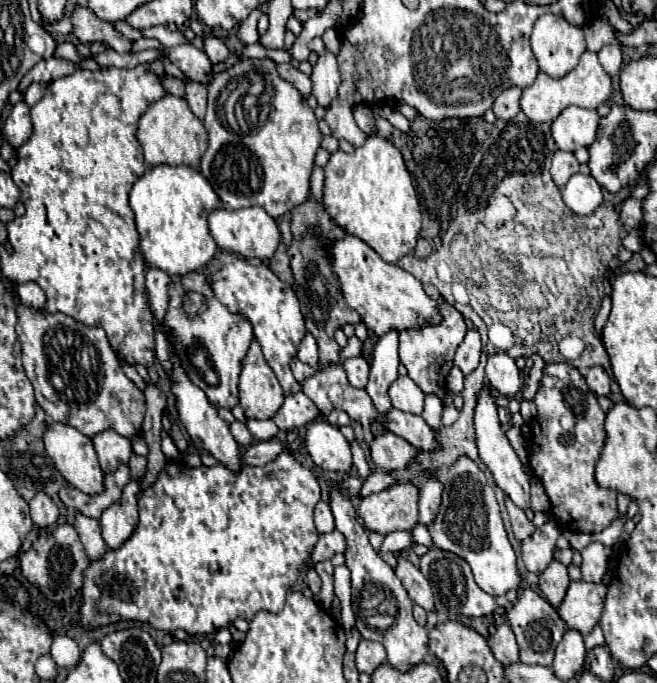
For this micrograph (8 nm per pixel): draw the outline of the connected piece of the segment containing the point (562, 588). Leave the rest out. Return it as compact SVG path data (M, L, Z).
M552 561L540 575L538 575L538 589L542 591L544 599L552 605L552 607L558 607L560 601L564 599L564 593L570 585L570 579L568 579L568 569L566 565L558 563L558 561Z

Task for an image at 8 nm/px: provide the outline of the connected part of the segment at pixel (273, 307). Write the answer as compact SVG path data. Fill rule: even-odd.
M228 251L218 253L220 269L212 273L212 289L214 295L234 313L242 313L248 317L248 321L254 327L254 337L262 345L264 357L268 365L274 369L280 385L284 387L284 393L298 393L300 383L294 379L290 371L290 359L296 355L296 349L306 335L304 317L300 311L300 303L296 295L292 293L292 287L284 281L280 281L266 265L252 265L242 257L236 257Z

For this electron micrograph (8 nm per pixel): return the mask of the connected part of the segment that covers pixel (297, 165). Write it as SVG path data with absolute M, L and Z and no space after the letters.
M248 59L240 65L216 73L208 83L208 111L204 117L208 129L208 149L200 161L200 173L218 193L224 209L242 209L258 205L270 217L282 217L296 205L302 205L310 195L310 173L314 155L320 147L322 133L314 111L308 107L300 91L278 77L272 59Z

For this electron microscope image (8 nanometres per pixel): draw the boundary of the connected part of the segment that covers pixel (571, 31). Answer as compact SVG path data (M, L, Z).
M542 15L530 37L532 51L538 59L540 71L558 79L578 65L580 55L586 51L584 31L568 23L560 15Z

